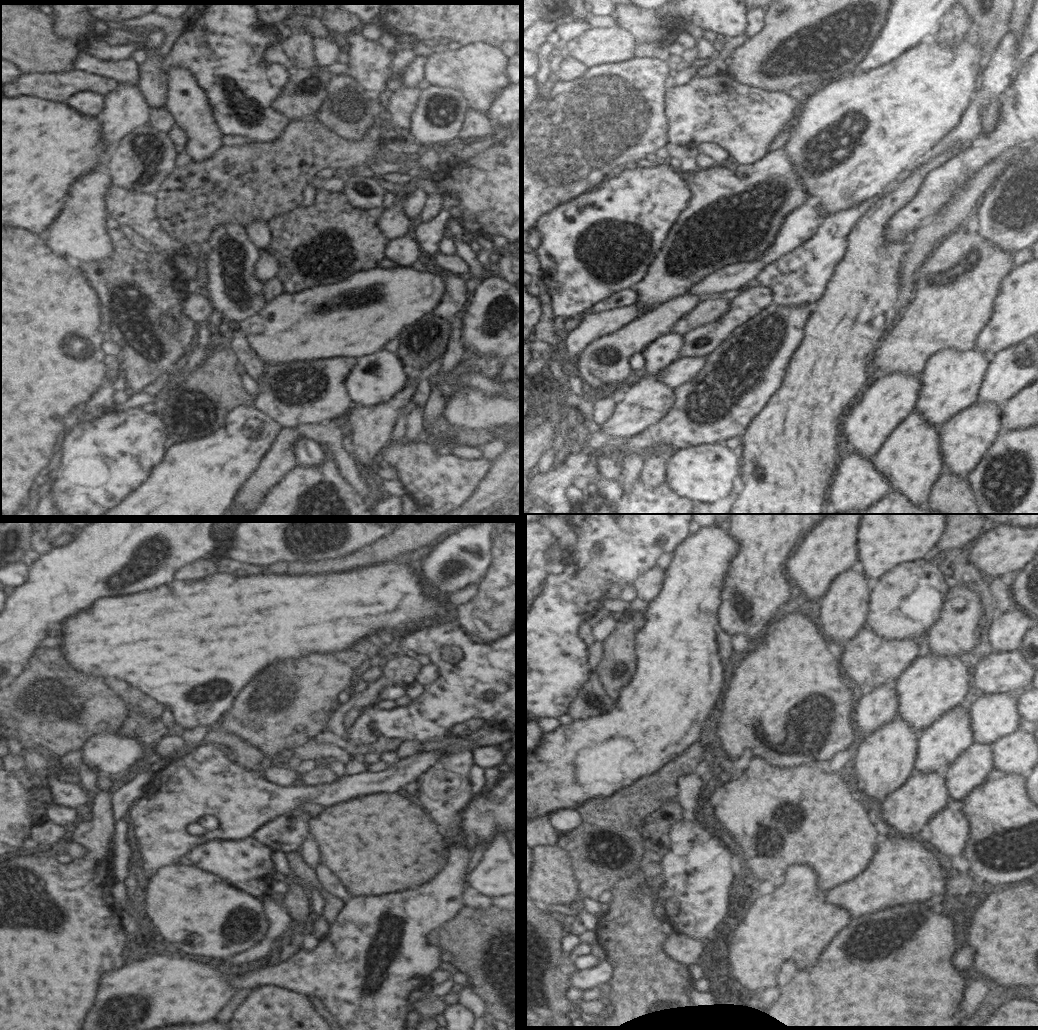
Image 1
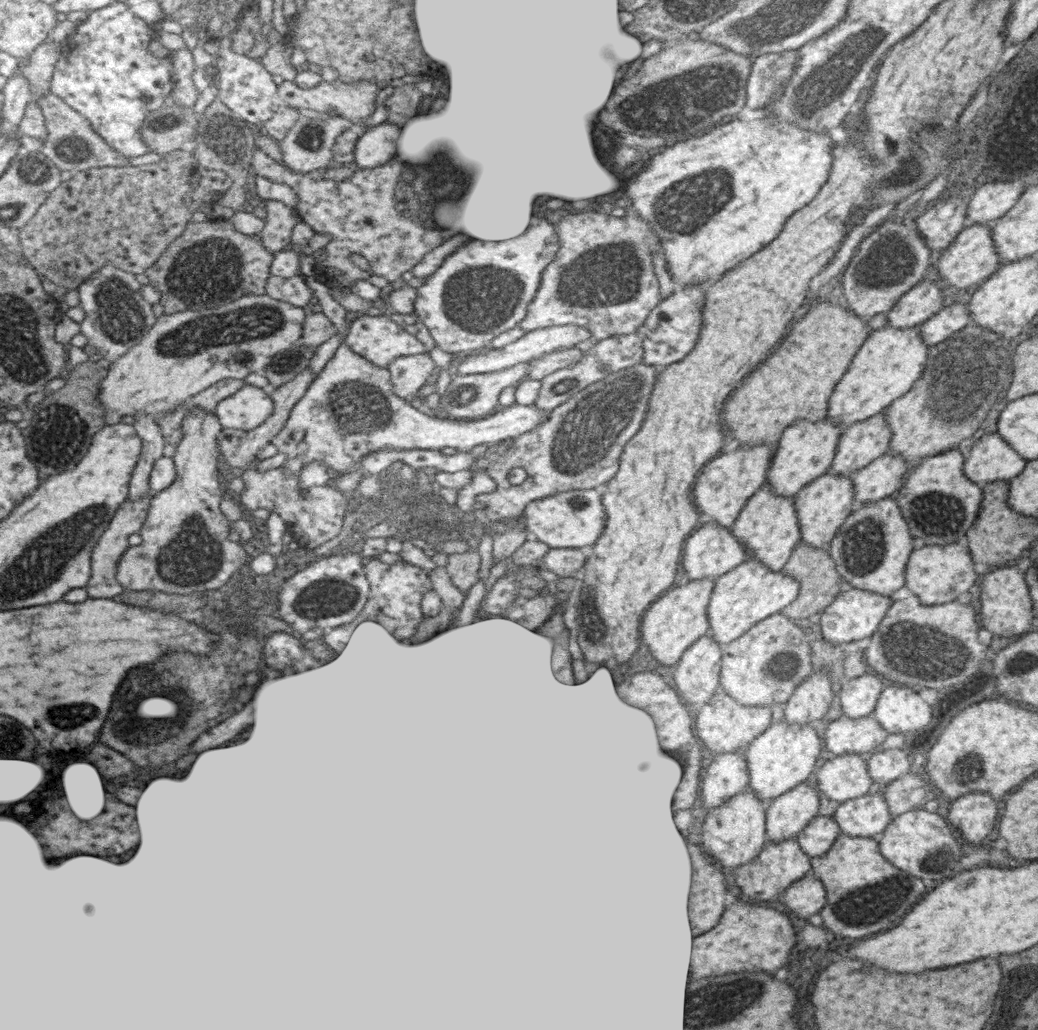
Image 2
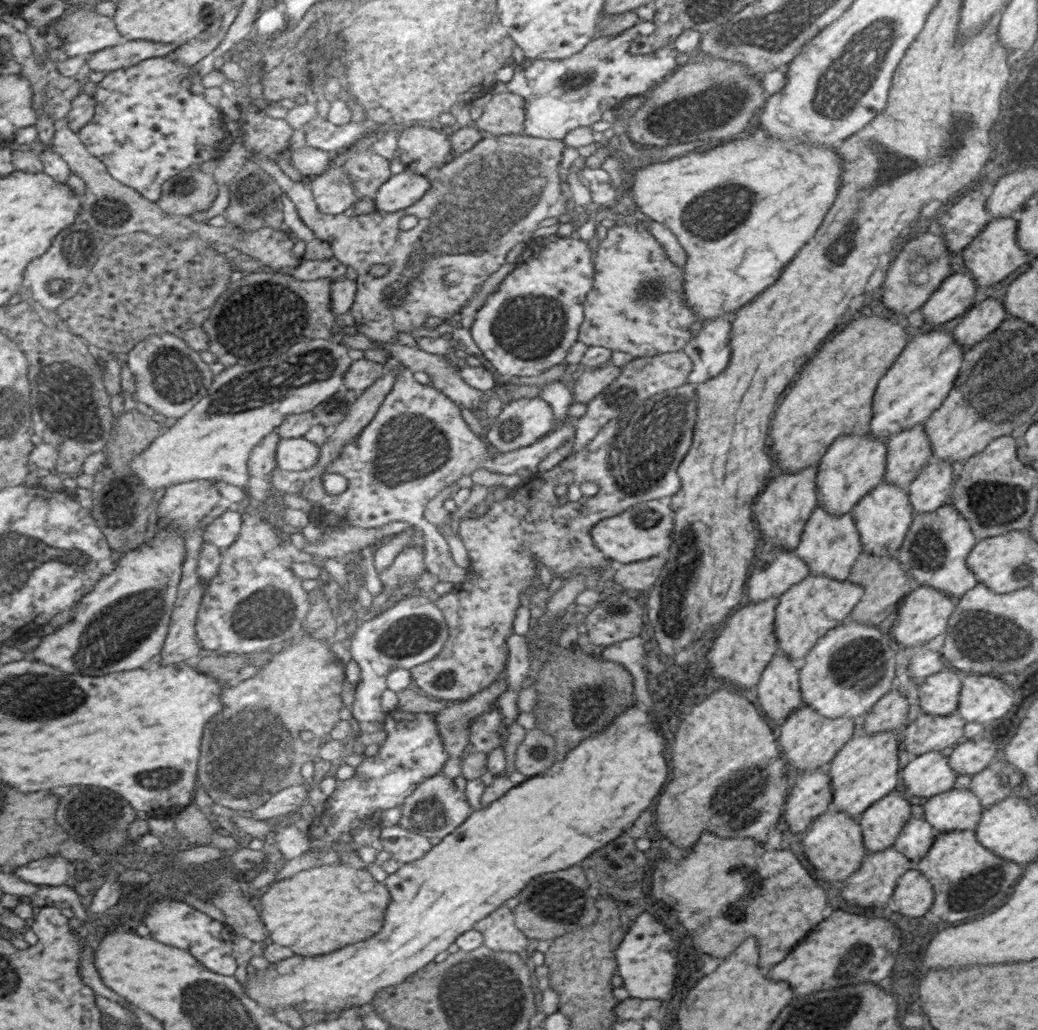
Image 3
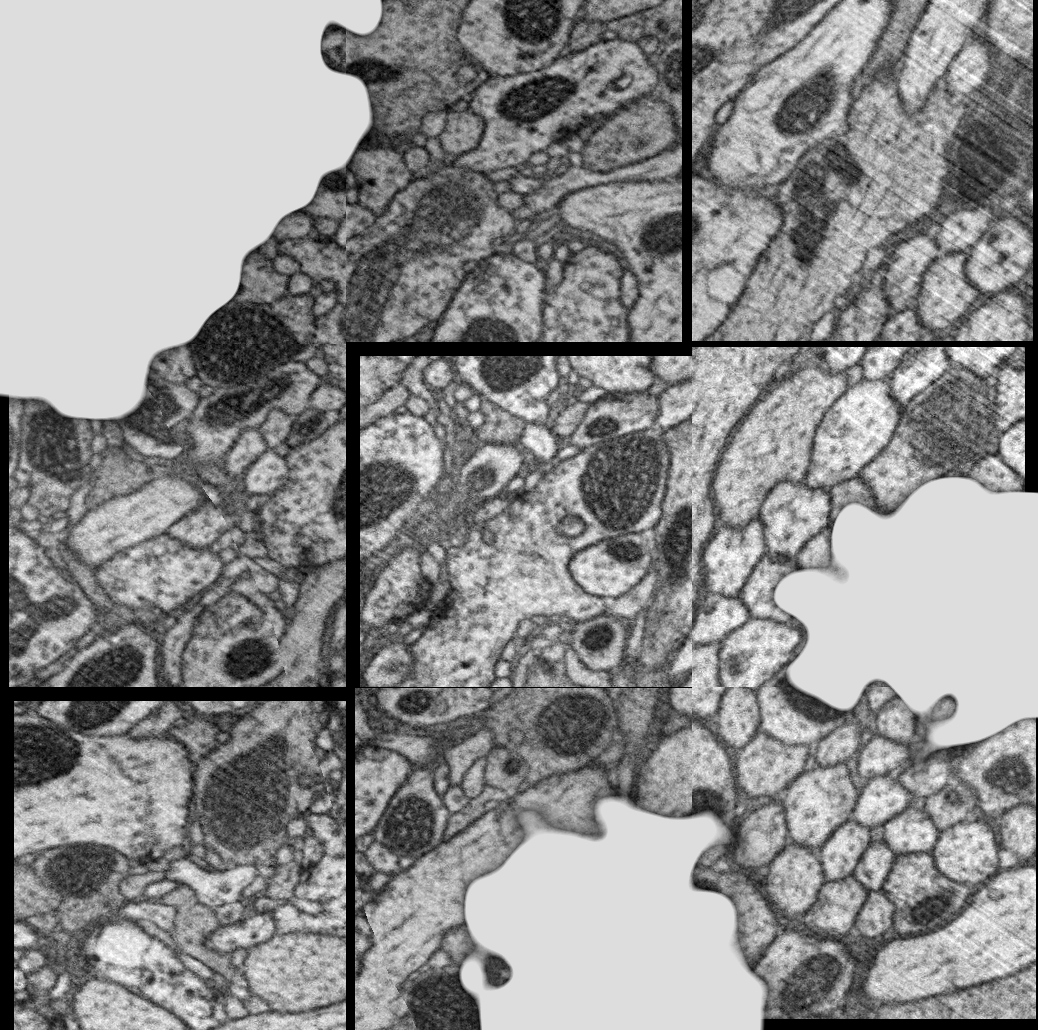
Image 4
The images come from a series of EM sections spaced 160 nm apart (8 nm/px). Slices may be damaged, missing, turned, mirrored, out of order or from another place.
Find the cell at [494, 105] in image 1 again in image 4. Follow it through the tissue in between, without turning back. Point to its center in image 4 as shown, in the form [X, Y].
[349, 220]

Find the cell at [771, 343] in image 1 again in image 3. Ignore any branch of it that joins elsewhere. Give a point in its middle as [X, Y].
[634, 458]

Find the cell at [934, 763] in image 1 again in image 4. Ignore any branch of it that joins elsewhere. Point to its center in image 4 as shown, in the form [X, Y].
[839, 854]

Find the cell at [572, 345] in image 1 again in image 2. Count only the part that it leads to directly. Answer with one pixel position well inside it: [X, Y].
[534, 344]

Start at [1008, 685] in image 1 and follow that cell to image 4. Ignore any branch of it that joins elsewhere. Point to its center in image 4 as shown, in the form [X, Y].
[880, 757]

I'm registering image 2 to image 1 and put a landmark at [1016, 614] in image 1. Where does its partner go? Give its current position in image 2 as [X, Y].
[880, 666]

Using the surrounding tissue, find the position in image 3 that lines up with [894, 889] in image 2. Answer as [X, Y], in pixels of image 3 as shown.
[1002, 869]

